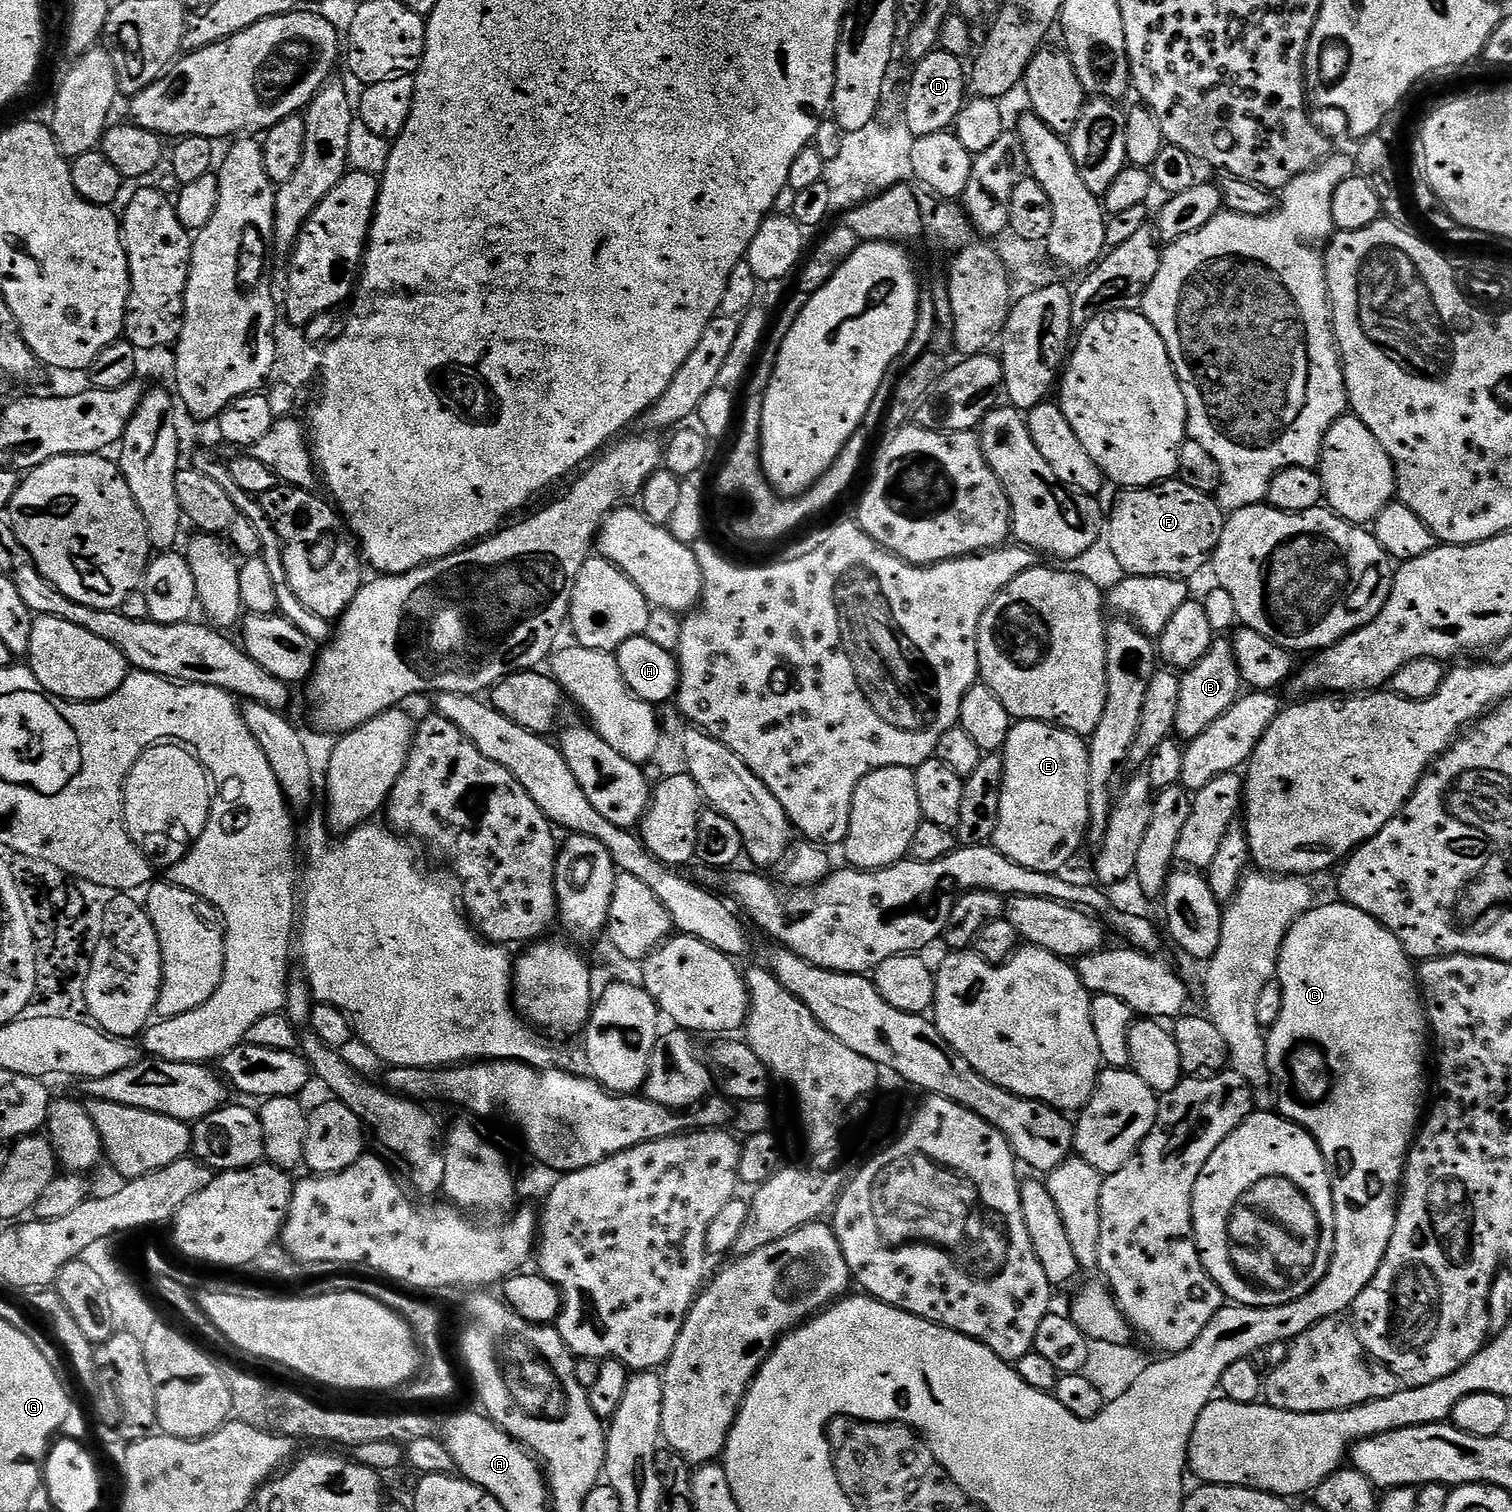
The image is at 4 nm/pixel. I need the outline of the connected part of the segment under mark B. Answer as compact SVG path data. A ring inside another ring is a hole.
M1226 638L1213 639L1206 655L1181 675L1173 728L1175 735L1184 742L1193 740L1216 722L1239 699L1241 692L1242 681L1231 641Z

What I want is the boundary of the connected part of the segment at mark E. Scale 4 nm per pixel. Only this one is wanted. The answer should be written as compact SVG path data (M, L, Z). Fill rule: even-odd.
M1016 720L1010 730L1010 734L1006 738L1006 742L1004 743L1002 755L1004 758L1004 785L1002 786L1002 802L1000 803L1000 809L998 810L998 826L996 827L996 834L994 837L995 848L1006 858L1010 858L1014 862L1018 862L1018 866L1026 866L1030 870L1038 870L1039 872L1054 872L1057 874L1063 873L1065 871L1063 868L1075 858L1076 851L1083 846L1084 840L1086 844L1086 837L1090 832L1090 825L1088 822L1088 745L1085 737L1077 736L1075 732L1068 732L1064 728L1057 728L1055 724L1045 724L1042 720Z

